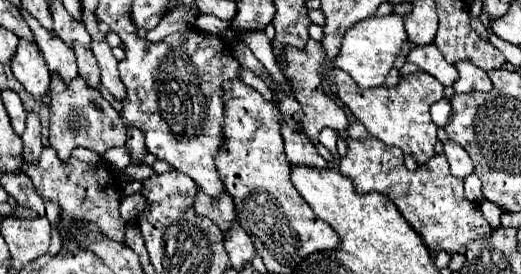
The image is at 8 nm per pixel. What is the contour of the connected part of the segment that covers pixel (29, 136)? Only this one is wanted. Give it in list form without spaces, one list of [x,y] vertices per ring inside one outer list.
[[[28,111],[26,129],[20,135],[20,139],[24,143],[24,153],[22,153],[24,159],[28,163],[36,163],[40,157],[40,151],[42,151],[42,141],[40,141],[40,119],[34,111]]]

